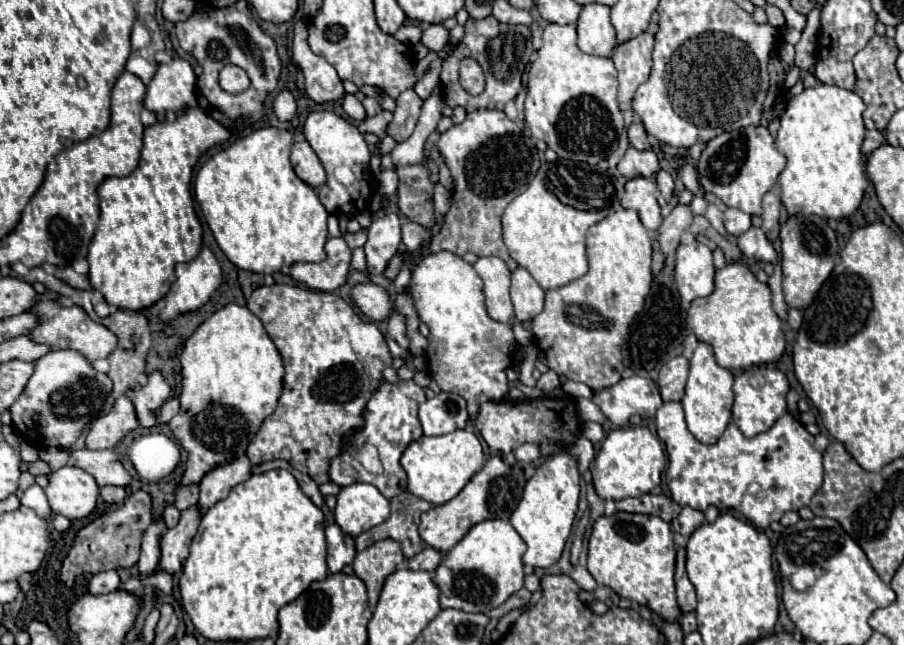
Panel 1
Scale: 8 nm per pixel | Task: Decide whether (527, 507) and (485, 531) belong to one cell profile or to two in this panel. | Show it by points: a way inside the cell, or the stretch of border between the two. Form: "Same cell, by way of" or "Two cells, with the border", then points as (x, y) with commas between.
Two cells, with the border (509, 521), (526, 543), (527, 548), (522, 556), (525, 565)

